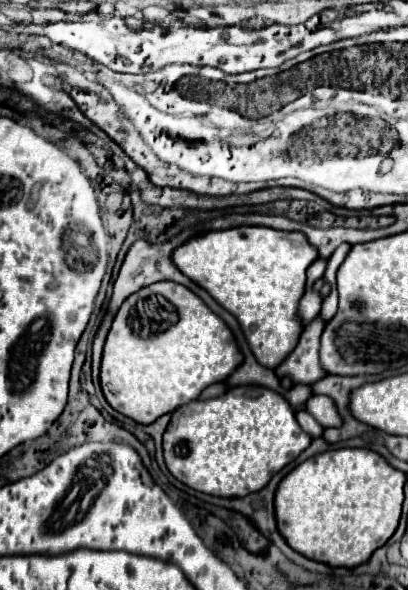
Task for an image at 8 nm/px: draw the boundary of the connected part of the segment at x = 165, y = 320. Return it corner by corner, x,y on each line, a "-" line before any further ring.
160,281
144,287
136,295
130,295
130,299
126,299
126,303
122,303
120,311
116,313
104,345
100,385
106,401
118,413
134,419
136,423
150,425
158,417
176,411
180,405
198,399
208,385
226,381
240,363
242,351
238,349
228,325
216,313
212,313
206,303
188,287
172,281

